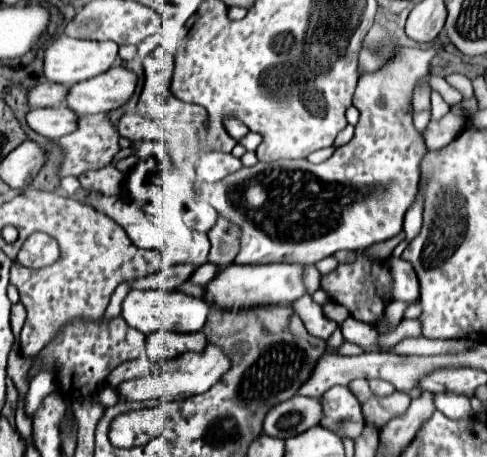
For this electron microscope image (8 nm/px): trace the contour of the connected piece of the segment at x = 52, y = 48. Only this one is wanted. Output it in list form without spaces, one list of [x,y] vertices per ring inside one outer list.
[[[60,35],[44,51],[44,75],[52,83],[72,87],[74,83],[92,79],[108,71],[118,61],[118,45],[114,41],[84,41]]]

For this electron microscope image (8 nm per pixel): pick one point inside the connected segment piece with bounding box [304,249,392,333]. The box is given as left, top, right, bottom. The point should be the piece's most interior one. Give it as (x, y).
(363, 286)

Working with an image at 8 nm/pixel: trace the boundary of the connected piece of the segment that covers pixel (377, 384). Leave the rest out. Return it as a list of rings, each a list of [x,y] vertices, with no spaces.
[[[369,380],[369,386],[372,392],[378,396],[387,396],[396,390],[392,384],[382,380]]]

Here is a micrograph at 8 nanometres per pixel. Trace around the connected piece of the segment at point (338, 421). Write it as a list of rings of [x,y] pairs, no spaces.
[[[344,385],[330,387],[320,397],[324,417],[322,427],[332,429],[338,437],[350,437],[356,439],[364,429],[364,415],[360,409],[360,403]]]

